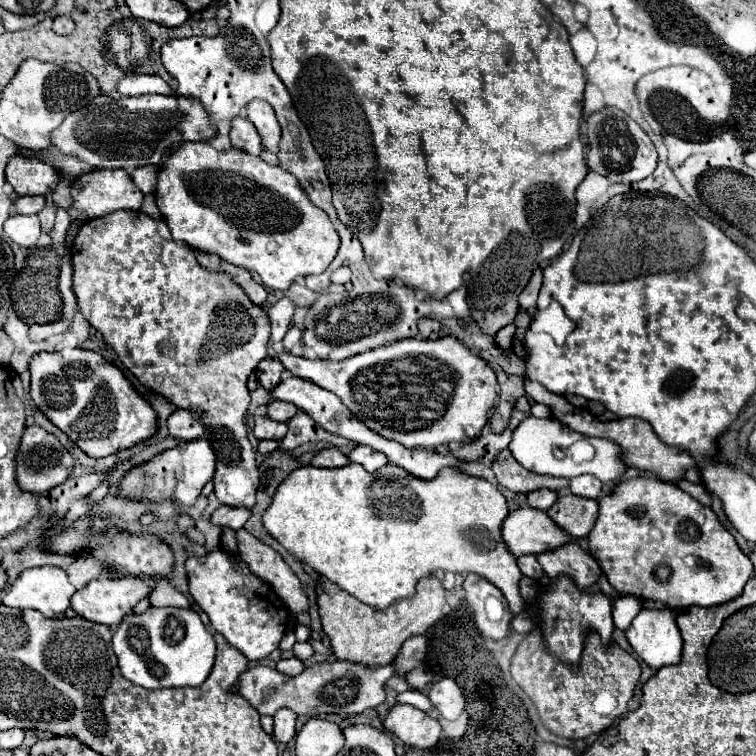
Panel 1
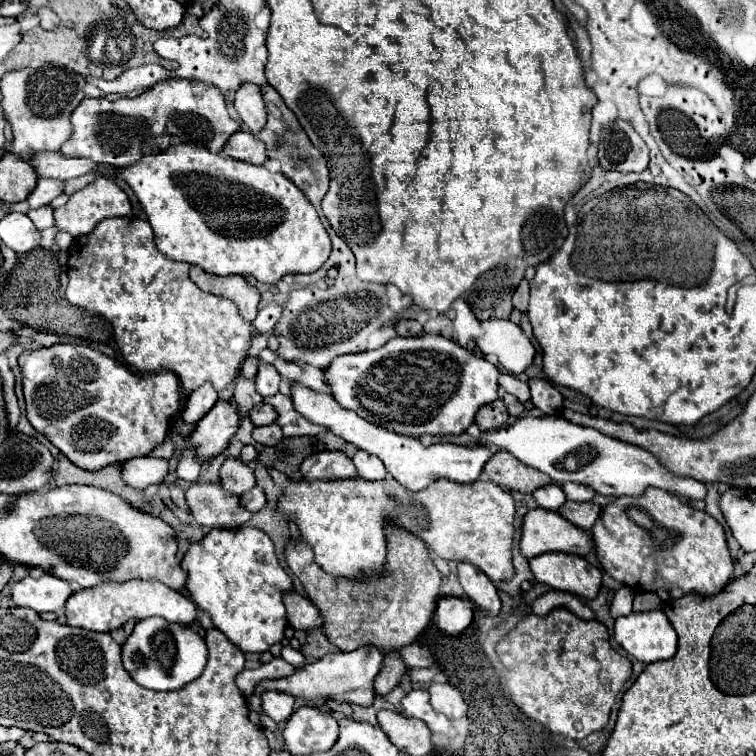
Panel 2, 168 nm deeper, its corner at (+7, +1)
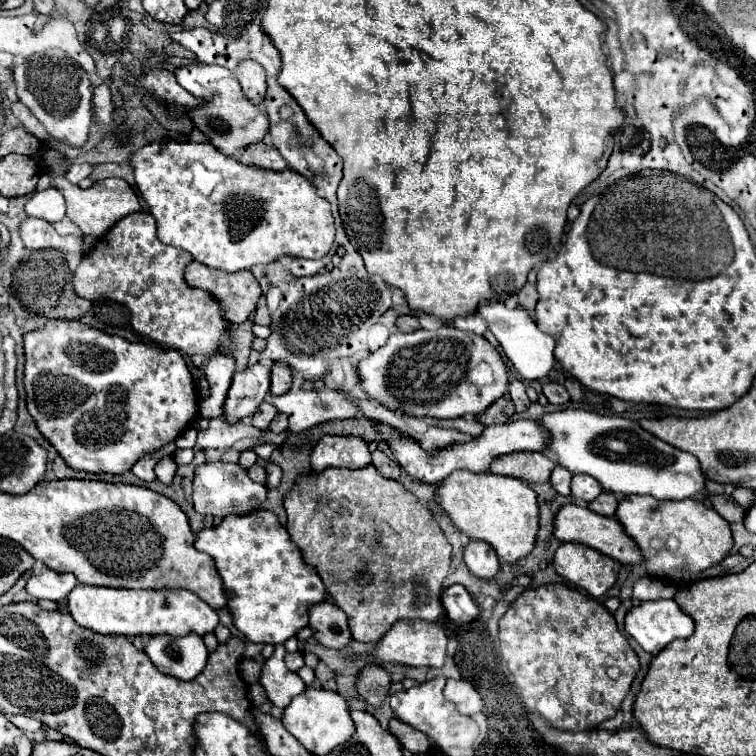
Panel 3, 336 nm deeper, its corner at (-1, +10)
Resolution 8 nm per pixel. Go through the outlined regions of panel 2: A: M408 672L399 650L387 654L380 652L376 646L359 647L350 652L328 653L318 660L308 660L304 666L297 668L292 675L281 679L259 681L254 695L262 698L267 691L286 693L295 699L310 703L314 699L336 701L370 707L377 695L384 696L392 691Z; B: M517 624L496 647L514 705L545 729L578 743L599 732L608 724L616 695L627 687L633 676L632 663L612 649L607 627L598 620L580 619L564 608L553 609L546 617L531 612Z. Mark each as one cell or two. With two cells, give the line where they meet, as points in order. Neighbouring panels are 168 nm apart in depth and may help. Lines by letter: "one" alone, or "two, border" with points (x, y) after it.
A: two, border (385, 654), (381, 667), (373, 680), (373, 688), (377, 694)
B: one

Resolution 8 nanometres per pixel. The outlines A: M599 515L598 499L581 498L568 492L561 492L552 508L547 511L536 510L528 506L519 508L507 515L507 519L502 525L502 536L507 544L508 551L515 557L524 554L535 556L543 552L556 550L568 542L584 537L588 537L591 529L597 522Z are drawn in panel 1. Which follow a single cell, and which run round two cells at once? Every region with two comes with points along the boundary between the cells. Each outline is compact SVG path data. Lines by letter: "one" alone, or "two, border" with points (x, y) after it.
A: two, border (547, 511), (546, 513), (575, 539)

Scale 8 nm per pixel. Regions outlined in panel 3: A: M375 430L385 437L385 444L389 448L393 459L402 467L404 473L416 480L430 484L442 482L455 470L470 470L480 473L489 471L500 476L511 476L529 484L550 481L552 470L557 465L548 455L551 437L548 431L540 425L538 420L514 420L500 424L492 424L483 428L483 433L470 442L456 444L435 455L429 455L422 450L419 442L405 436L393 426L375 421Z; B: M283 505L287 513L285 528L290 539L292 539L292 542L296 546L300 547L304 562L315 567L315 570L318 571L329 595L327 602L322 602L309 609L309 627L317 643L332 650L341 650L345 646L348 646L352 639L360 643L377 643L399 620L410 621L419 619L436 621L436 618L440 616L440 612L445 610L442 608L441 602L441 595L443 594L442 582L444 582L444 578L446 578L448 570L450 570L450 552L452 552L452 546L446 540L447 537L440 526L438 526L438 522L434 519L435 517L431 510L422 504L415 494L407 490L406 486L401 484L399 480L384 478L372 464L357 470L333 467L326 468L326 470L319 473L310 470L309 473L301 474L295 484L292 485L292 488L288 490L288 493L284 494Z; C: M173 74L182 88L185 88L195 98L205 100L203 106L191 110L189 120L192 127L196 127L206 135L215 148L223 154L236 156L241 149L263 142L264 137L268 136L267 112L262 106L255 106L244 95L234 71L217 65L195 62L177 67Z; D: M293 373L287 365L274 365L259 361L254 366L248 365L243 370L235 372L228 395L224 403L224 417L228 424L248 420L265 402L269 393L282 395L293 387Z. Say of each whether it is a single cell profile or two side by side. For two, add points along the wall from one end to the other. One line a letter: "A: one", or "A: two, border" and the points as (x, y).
A: two, border (547, 453), (527, 450), (504, 453), (491, 460), (488, 465), (489, 470)
B: two, border (328, 600), (345, 613), (352, 638)
C: one
D: two, border (270, 364), (270, 378), (270, 392)

